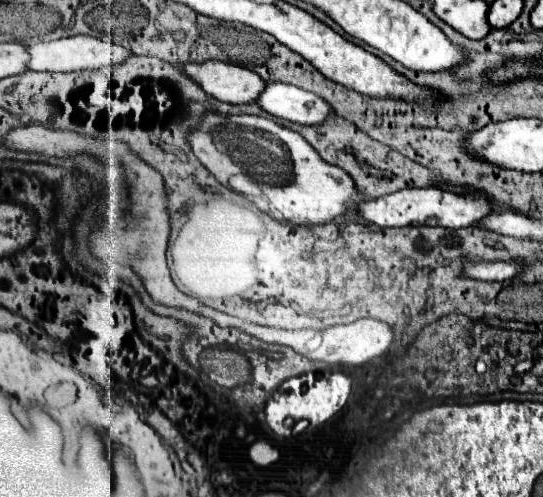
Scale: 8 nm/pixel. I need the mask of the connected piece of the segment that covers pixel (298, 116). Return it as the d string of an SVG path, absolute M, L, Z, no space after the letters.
M267 82L255 102L265 112L299 124L317 124L331 116L331 106L323 98L285 82Z

